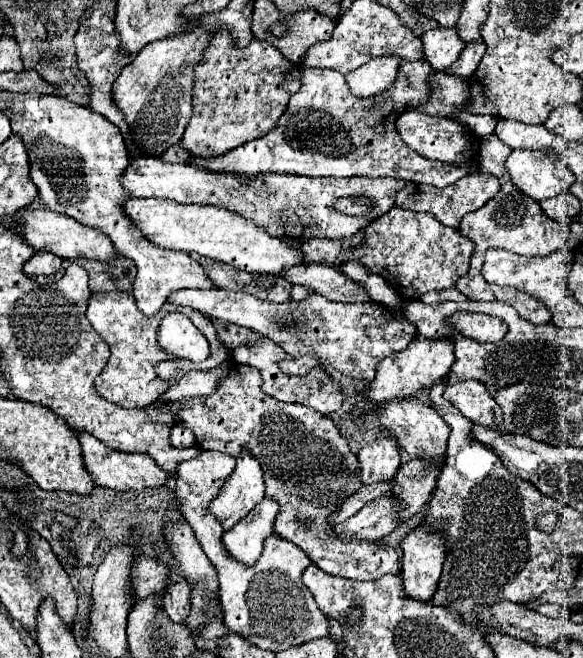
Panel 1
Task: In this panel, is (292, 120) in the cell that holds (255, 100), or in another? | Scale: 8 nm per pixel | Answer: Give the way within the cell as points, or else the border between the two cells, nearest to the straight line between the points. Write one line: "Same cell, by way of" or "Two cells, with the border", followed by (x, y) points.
Two cells, with the border (249, 142), (263, 137), (263, 135), (272, 131), (273, 127), (277, 126), (281, 115), (286, 113), (289, 101), (301, 88), (302, 81)

